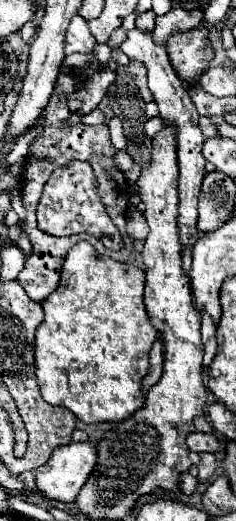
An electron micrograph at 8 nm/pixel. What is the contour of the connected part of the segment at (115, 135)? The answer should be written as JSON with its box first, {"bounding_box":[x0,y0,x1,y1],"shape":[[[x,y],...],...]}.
{"bounding_box":[108,117,126,149],"shape":[[[112,117],[110,123],[108,123],[108,127],[110,127],[110,135],[112,135],[114,147],[116,147],[116,149],[124,149],[126,139],[124,139],[124,133],[122,133],[122,123],[120,123],[120,119],[118,119],[118,117]]]}

